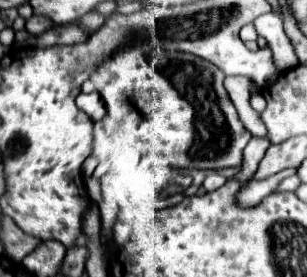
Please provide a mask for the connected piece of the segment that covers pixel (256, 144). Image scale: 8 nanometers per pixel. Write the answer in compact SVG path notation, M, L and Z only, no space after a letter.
M252 138L246 144L246 148L242 150L242 164L240 164L238 172L230 180L238 180L238 182L252 180L252 176L254 176L254 172L258 168L258 162L262 160L268 146L270 146L270 142L266 138Z

